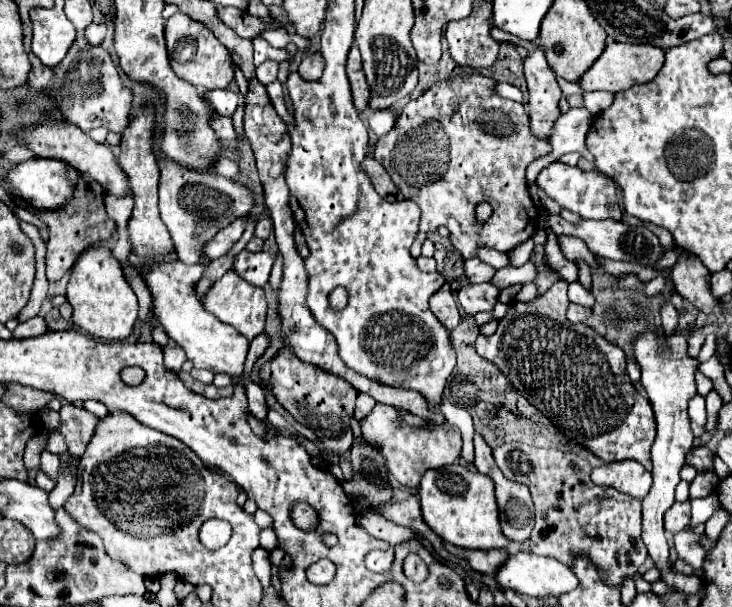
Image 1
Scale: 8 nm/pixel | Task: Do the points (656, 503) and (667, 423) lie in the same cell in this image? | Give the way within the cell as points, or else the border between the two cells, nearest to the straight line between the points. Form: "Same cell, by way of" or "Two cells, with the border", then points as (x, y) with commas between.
Same cell, by way of (663, 463)

